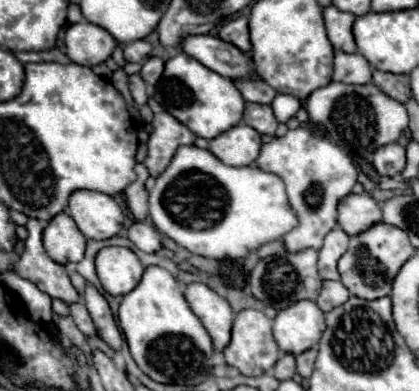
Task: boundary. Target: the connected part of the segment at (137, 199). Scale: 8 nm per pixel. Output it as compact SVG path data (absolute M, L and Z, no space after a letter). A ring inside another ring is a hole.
M136 164L134 168L136 172L136 180L124 190L128 196L128 208L134 214L136 220L146 220L148 216L148 192L144 188L144 182L148 180L148 170L144 164Z

